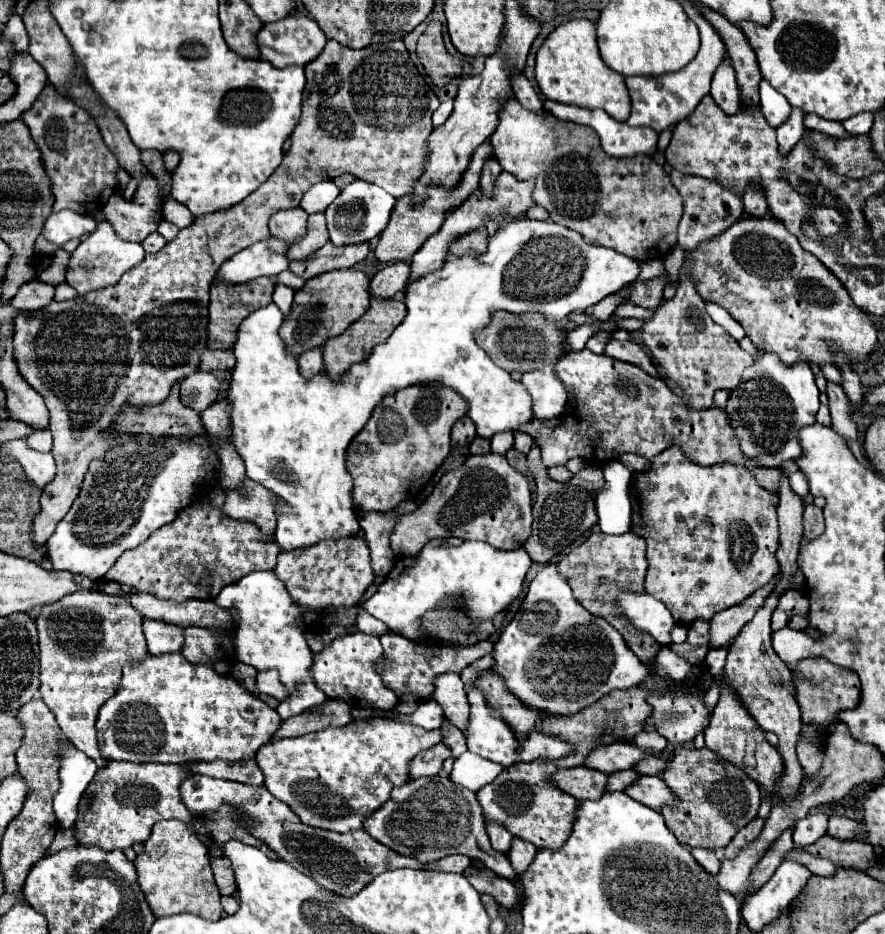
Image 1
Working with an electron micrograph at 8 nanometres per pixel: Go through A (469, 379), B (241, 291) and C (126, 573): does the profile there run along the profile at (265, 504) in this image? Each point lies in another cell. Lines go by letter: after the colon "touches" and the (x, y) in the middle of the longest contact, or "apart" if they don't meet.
A: touches (274, 502)
B: apart
C: touches (246, 520)

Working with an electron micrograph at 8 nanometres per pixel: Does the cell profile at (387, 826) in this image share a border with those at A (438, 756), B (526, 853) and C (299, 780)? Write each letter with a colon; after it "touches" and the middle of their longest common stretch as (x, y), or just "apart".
A: touches (425, 776)
B: touches (510, 864)
C: touches (384, 802)

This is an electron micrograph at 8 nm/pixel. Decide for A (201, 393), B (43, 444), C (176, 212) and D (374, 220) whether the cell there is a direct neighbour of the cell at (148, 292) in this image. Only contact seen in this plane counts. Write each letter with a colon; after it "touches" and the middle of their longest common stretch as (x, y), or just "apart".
A: touches (190, 373)
B: touches (51, 438)
C: touches (189, 225)
D: touches (377, 185)

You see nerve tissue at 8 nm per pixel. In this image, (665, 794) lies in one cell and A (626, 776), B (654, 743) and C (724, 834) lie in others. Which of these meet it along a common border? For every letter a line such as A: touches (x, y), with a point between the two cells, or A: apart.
A: touches (632, 783)
B: apart
C: touches (670, 791)

